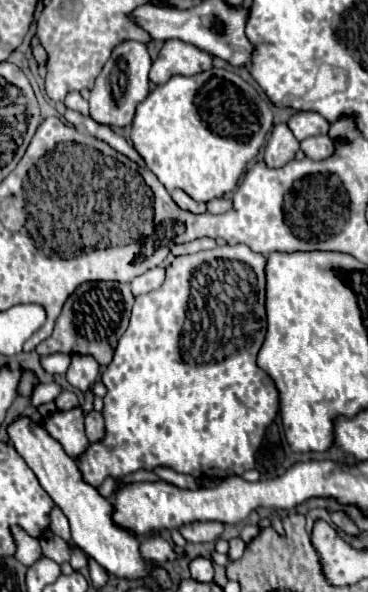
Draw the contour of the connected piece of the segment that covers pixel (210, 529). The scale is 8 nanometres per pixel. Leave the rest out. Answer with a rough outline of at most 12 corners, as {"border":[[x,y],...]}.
{"border":[[191,522],[179,528],[187,542],[215,542],[221,522]]}

